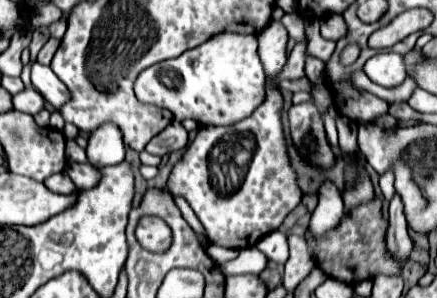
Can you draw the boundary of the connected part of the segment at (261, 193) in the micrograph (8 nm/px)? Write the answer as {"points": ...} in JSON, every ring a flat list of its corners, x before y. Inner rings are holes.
{"points":[[271,22,257,34,257,38,261,64,267,76,265,102,253,112,253,116,239,124,199,128,195,140,185,148,185,154,173,166,167,180,167,190,189,202,205,226,209,242,235,250,251,246,255,236,259,242,265,234,277,230,283,218,303,198,287,154,287,140,281,122,283,94,277,84,277,76,287,62,289,34,281,22],[237,154,245,154,245,158,237,158]]}

